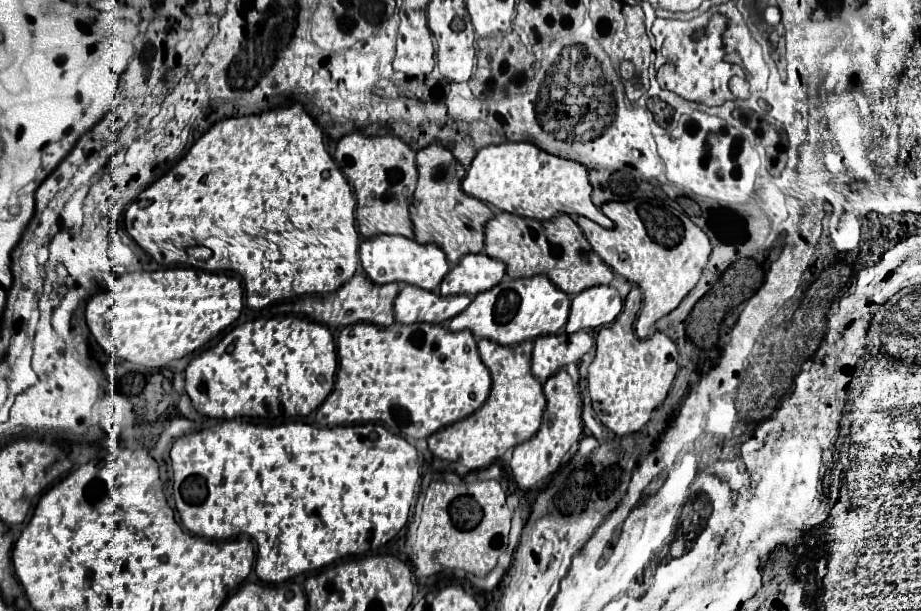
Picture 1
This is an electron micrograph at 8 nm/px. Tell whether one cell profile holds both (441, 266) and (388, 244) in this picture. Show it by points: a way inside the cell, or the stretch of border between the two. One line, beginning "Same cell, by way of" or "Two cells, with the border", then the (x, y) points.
Same cell, by way of (437, 259)

